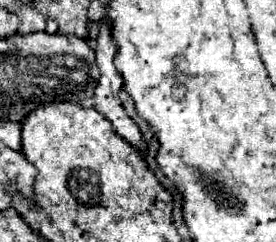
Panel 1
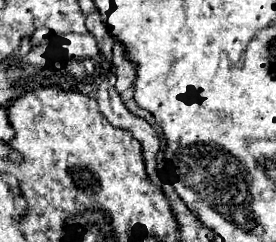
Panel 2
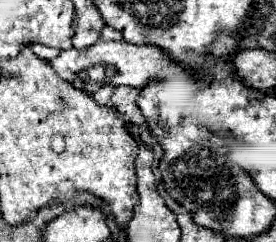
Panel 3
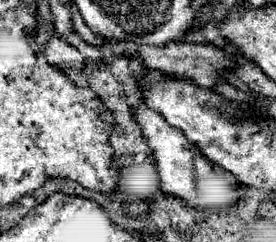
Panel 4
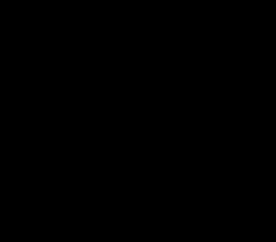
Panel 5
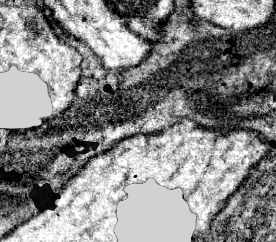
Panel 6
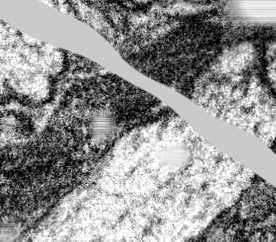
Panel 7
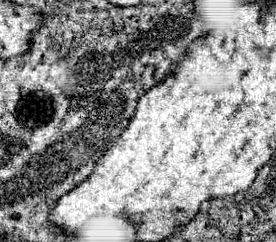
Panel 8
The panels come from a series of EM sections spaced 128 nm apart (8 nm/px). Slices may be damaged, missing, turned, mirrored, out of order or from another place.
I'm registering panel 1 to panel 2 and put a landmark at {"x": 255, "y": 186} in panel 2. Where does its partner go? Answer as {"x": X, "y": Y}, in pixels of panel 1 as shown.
{"x": 254, "y": 189}

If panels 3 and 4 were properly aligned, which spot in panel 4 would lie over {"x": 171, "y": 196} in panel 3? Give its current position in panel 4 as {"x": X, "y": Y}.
{"x": 157, "y": 198}

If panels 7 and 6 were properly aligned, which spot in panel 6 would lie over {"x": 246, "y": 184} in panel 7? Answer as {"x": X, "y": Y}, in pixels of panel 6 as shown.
{"x": 251, "y": 173}

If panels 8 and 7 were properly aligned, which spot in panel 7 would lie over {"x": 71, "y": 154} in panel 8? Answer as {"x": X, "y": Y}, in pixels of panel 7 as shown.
{"x": 62, "y": 170}

